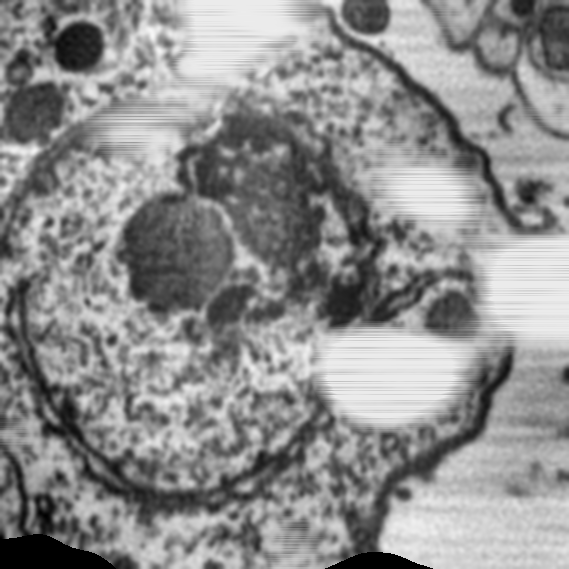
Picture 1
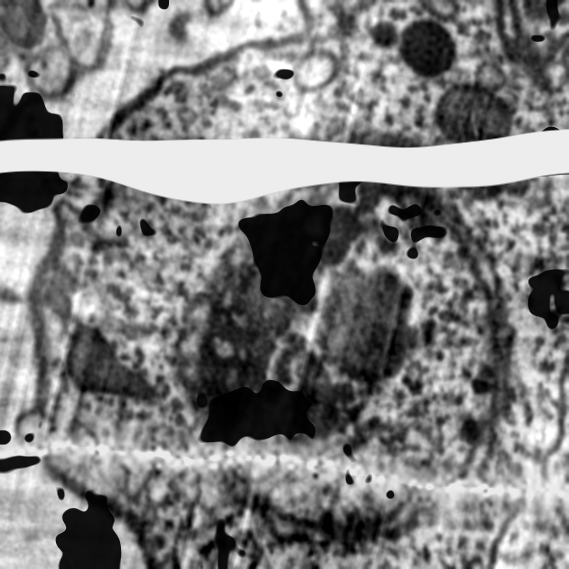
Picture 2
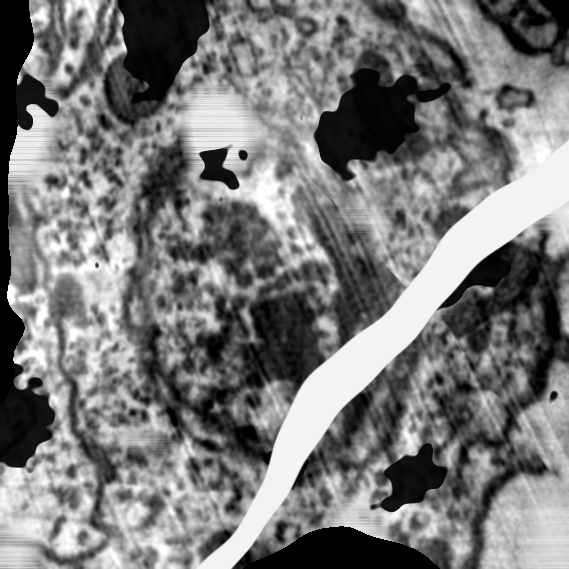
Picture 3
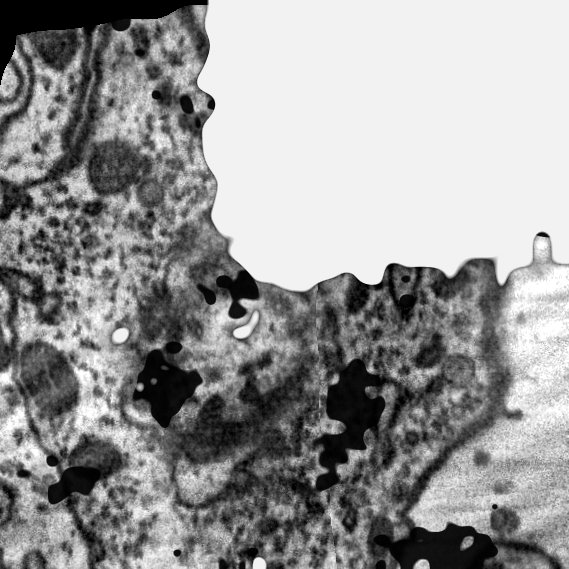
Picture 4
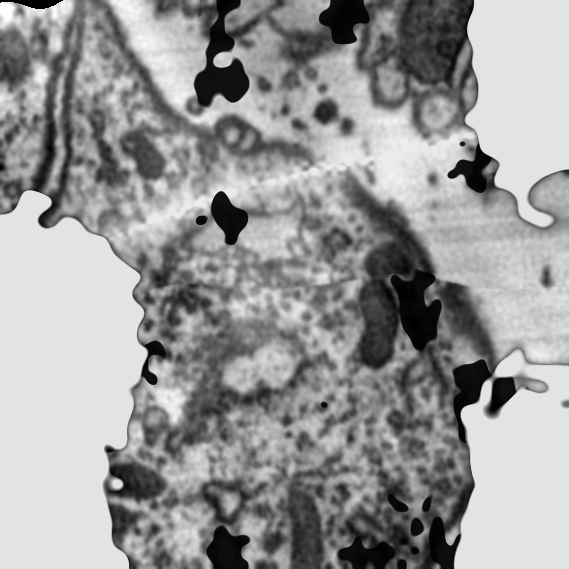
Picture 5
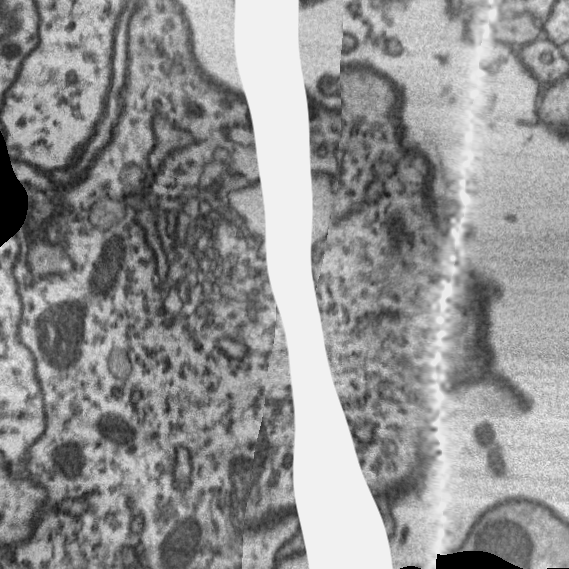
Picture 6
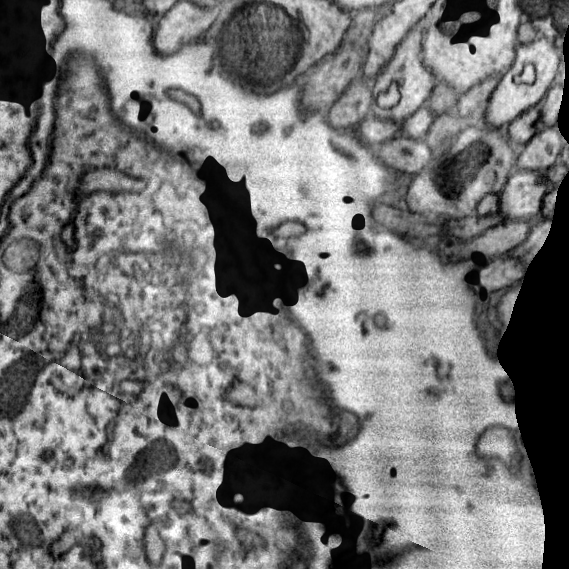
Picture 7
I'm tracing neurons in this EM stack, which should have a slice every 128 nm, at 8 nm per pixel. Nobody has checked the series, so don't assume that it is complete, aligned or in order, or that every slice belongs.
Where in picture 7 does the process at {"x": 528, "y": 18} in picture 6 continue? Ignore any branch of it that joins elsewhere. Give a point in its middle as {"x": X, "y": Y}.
{"x": 374, "y": 132}

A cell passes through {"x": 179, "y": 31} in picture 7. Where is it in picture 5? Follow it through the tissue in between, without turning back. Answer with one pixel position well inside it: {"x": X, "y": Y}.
{"x": 233, "y": 18}

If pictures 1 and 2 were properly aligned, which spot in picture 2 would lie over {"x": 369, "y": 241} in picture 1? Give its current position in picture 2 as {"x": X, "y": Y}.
{"x": 171, "y": 305}

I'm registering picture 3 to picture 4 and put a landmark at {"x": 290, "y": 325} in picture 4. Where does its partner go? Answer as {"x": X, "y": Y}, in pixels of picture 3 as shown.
{"x": 310, "y": 255}

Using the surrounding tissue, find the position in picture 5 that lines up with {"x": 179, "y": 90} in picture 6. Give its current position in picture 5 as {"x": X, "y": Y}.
{"x": 138, "y": 147}

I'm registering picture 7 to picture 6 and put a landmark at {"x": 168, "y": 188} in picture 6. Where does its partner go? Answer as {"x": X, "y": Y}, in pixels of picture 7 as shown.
{"x": 87, "y": 226}

